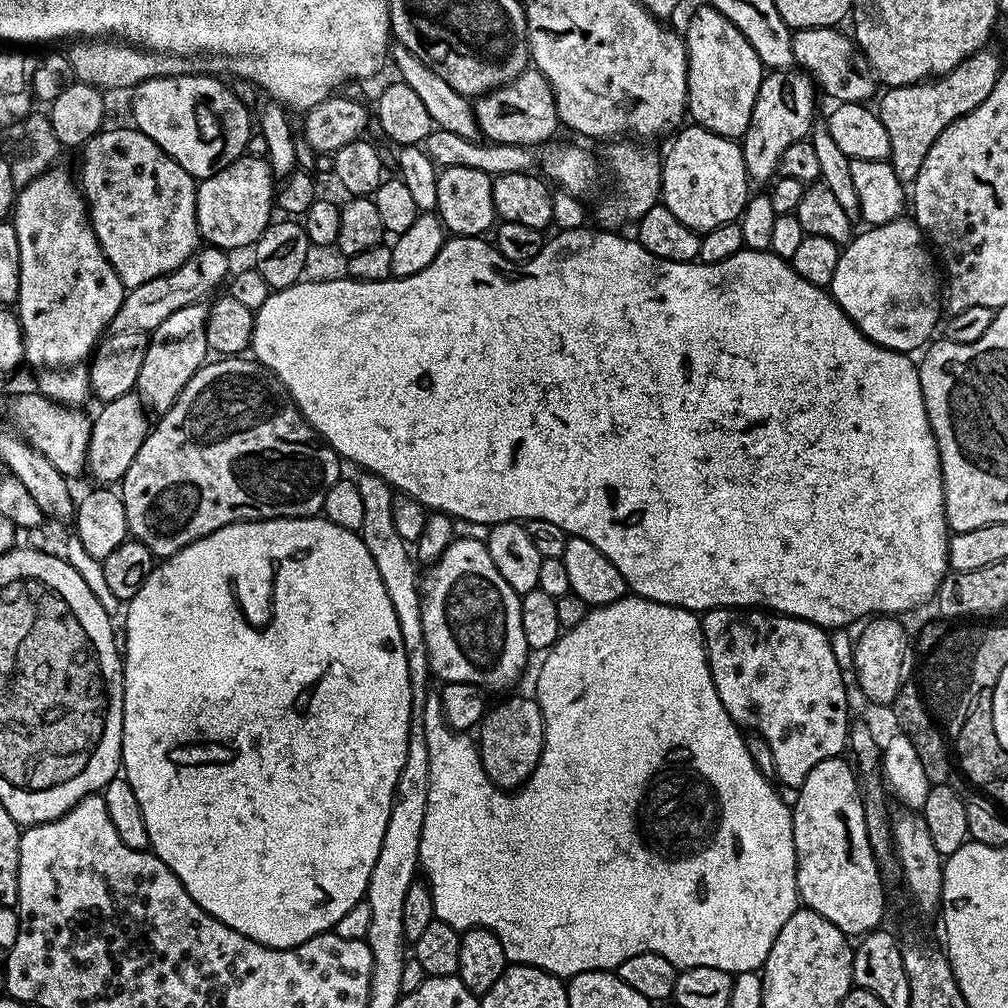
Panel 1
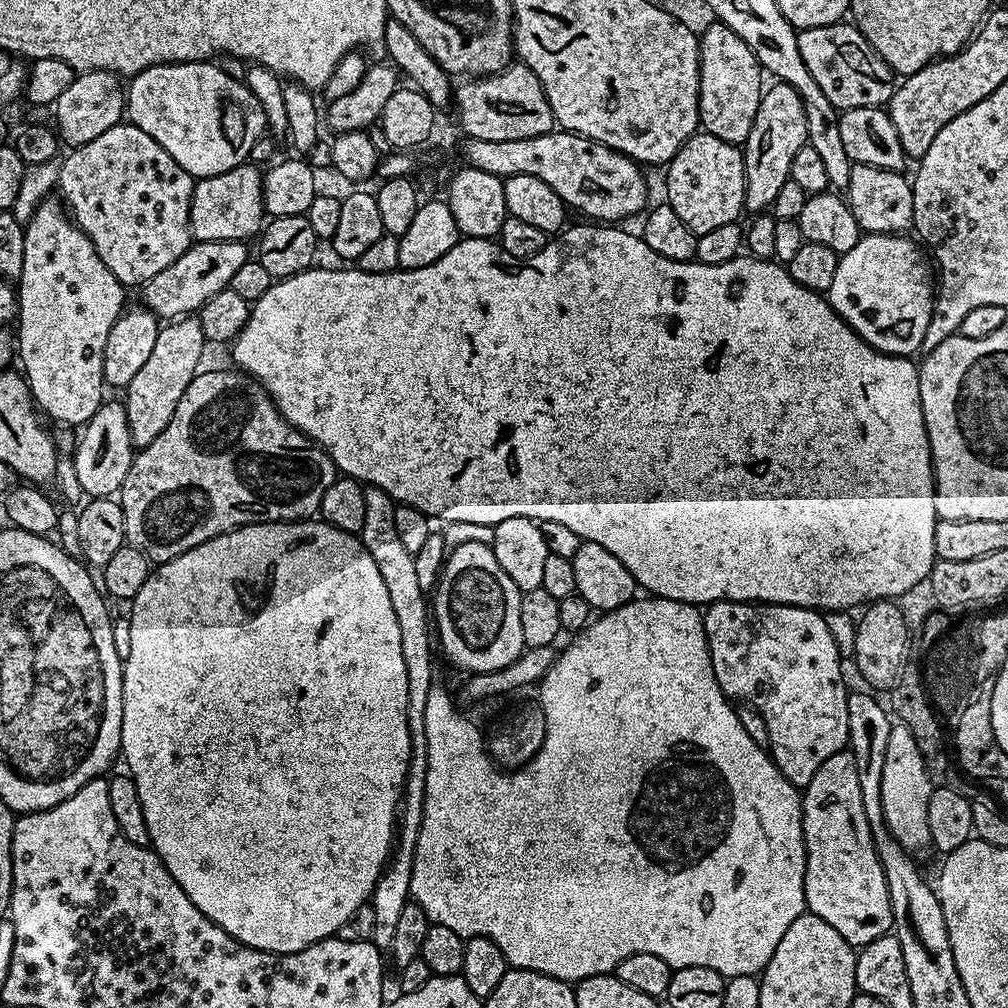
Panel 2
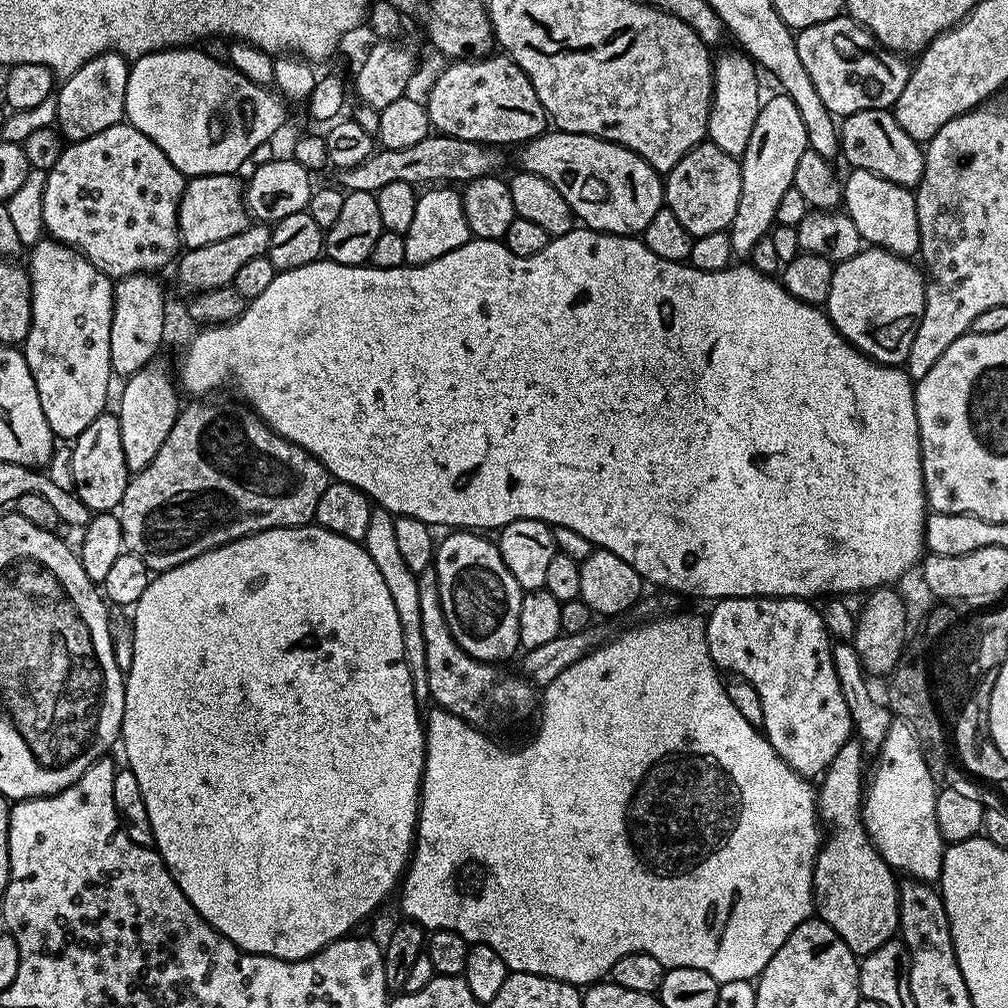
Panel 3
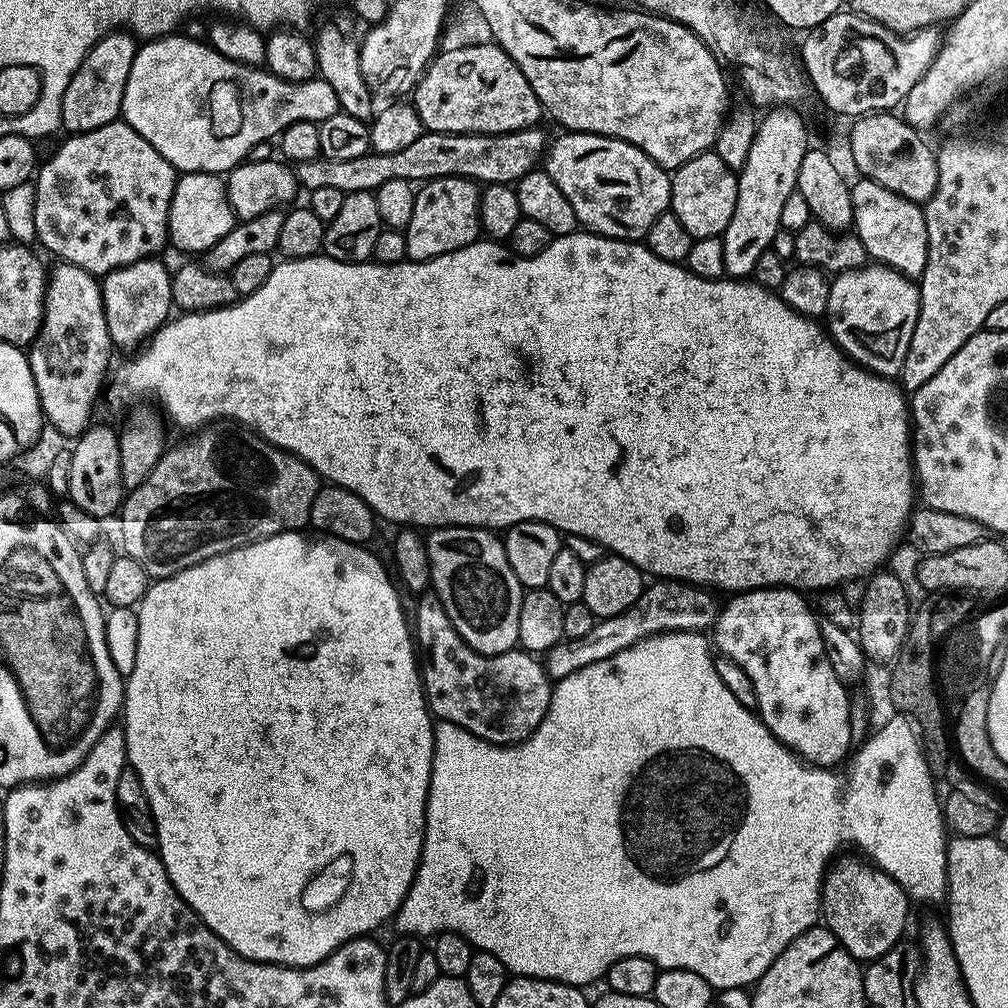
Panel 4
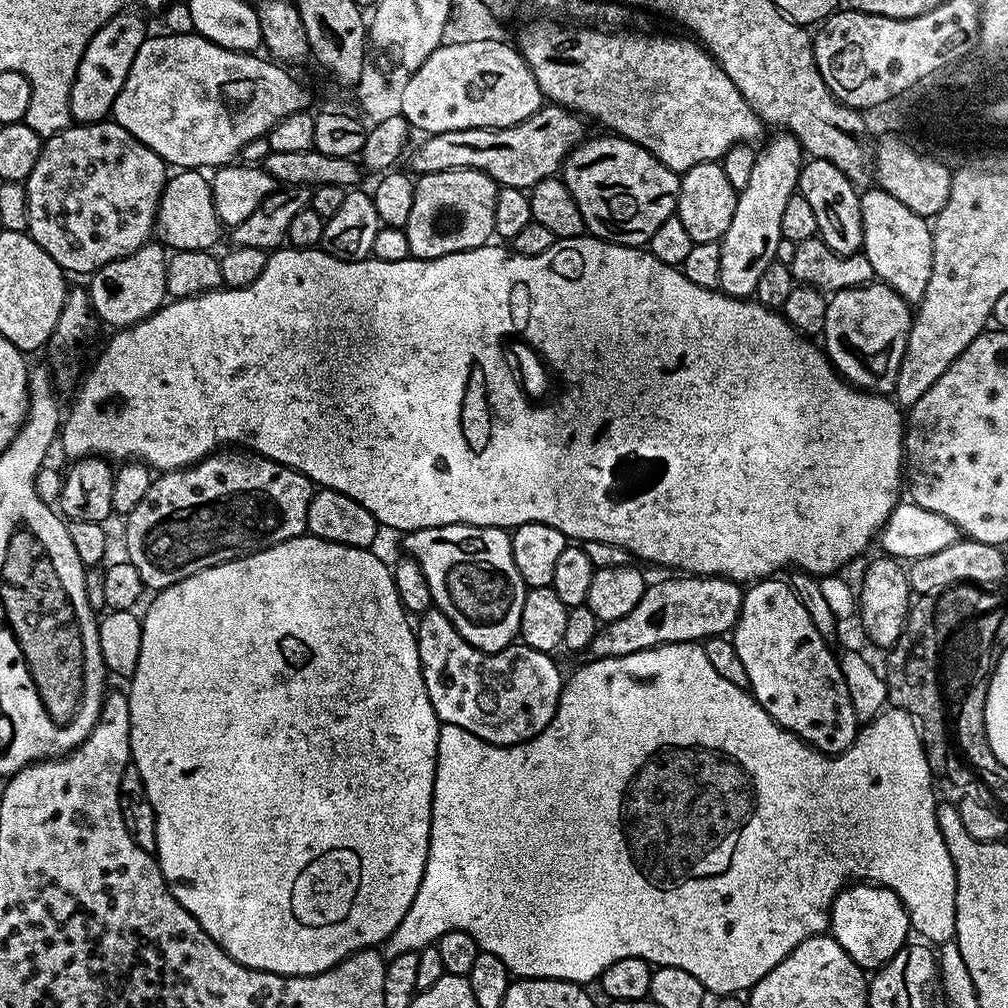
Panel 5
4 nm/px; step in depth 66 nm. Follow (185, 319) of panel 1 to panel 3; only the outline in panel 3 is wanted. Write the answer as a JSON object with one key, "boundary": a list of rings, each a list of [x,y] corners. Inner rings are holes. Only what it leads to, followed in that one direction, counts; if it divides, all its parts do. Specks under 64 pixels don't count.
{"boundary":[[[160,362],[147,364],[133,376],[127,377],[123,384],[120,409],[115,415],[122,434],[122,454],[126,454],[126,466],[129,473],[135,474],[146,470],[146,466],[154,460],[154,454],[162,450],[162,442],[166,442],[170,430],[174,430],[174,422],[180,417],[182,399],[173,373],[171,376]]]}

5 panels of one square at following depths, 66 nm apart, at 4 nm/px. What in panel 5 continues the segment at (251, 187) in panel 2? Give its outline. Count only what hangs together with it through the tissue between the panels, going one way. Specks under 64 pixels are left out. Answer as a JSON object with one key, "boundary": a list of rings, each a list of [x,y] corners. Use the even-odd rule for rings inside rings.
{"boundary":[[[180,170],[169,175],[162,190],[155,231],[158,233],[159,243],[177,252],[182,250],[206,252],[215,249],[216,239],[220,236],[222,225],[214,210],[209,177],[203,171]]]}

